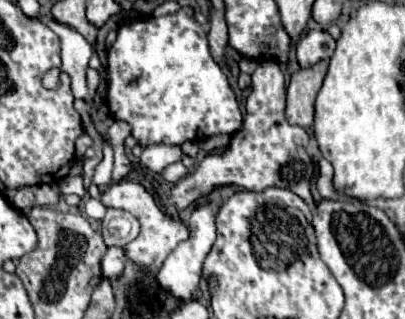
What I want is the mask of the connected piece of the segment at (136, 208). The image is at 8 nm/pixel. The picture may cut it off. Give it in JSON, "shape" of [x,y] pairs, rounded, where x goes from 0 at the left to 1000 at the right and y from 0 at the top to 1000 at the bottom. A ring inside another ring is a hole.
{"shape":[[[309,558],[309,564],[299,564],[299,571],[274,577],[259,602],[249,602],[247,592],[227,574],[217,602],[225,618],[249,627],[264,652],[314,658],[319,671],[328,671],[328,677],[348,696],[348,727],[343,727],[343,740],[338,740],[328,759],[319,759],[304,784],[309,784],[309,803],[314,803],[333,834],[363,846],[368,859],[383,859],[383,853],[398,840],[407,803],[417,803],[417,790],[427,790],[427,777],[437,777],[442,759],[462,752],[462,740],[467,740],[467,727],[462,727],[462,715],[452,708],[452,696],[442,696],[442,690],[432,696],[432,690],[422,690],[417,677],[407,677],[407,665],[383,639],[378,614],[373,614],[343,571],[333,571],[333,564]]]}

